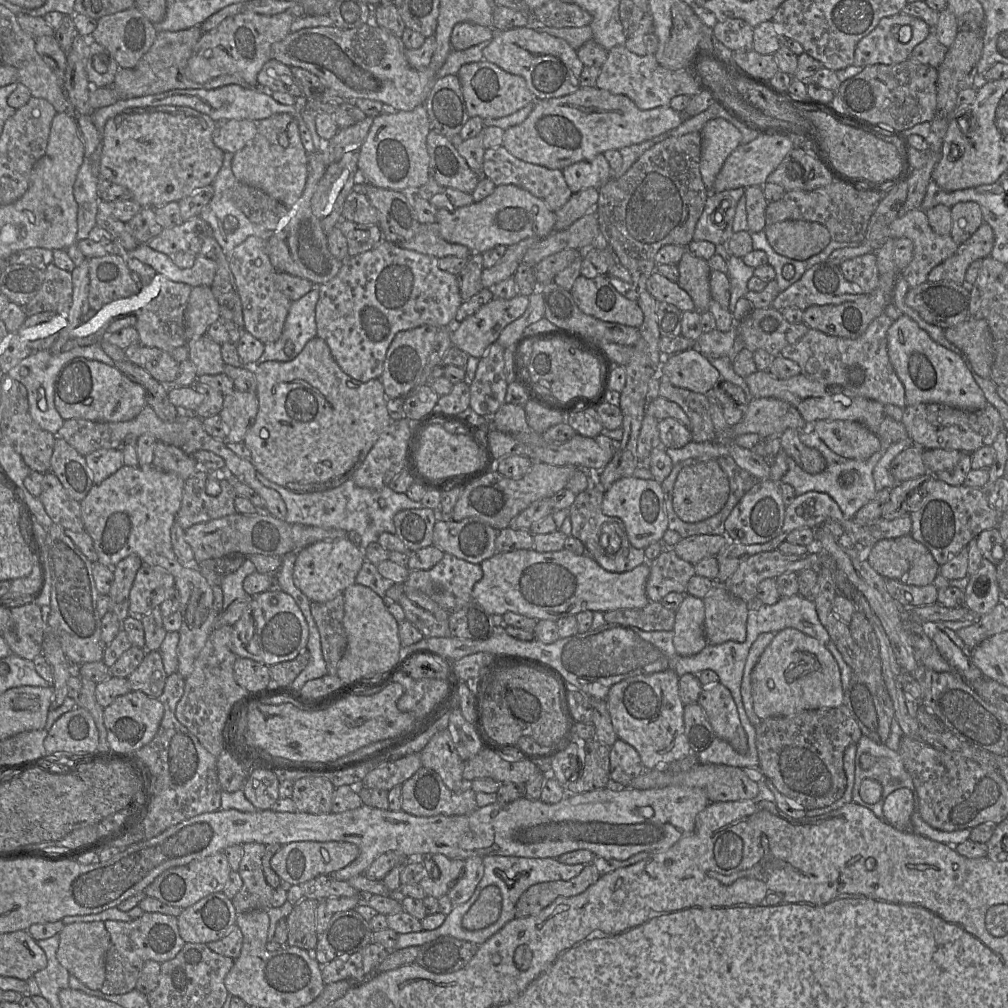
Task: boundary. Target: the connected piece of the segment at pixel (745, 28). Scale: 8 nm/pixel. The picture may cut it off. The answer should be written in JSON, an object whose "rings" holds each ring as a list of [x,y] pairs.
{"rings":[[[742,19],[718,21],[713,34],[731,51],[749,51],[753,49],[753,27]]]}

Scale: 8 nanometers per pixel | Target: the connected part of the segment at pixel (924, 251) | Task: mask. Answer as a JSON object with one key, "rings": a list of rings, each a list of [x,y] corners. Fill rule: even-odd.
{"rings":[[[919,209],[907,212],[904,216],[894,220],[889,226],[889,238],[908,238],[913,242],[913,258],[909,265],[901,271],[901,275],[909,284],[909,287],[916,287],[928,281],[929,272],[937,265],[951,257],[958,249],[950,235],[939,235],[929,225],[926,213]]]}

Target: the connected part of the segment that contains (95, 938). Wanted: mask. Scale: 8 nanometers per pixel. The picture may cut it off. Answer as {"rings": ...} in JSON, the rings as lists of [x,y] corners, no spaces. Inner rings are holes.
{"rings":[[[74,922],[64,925],[59,933],[56,952],[58,962],[91,990],[100,990],[105,981],[105,957],[110,947],[110,935],[104,922]]]}

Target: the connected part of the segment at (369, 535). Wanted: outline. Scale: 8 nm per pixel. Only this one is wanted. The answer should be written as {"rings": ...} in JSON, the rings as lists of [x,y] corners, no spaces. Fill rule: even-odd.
{"rings":[[[257,472],[257,479],[266,487],[277,491],[287,507],[285,521],[289,524],[303,524],[320,528],[341,529],[346,532],[358,533],[362,541],[359,548],[364,551],[370,543],[377,542],[378,536],[383,532],[395,534],[394,516],[406,509],[420,509],[421,502],[413,501],[405,493],[394,492],[389,486],[375,490],[357,486],[350,478],[342,484],[316,492],[294,492],[280,486]],[[378,500],[386,500],[386,506],[380,507]]]}

